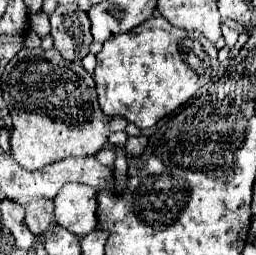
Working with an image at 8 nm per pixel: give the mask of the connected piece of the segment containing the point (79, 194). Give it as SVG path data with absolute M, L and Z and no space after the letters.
M69 183L55 197L55 221L67 231L83 237L95 229L97 189Z

